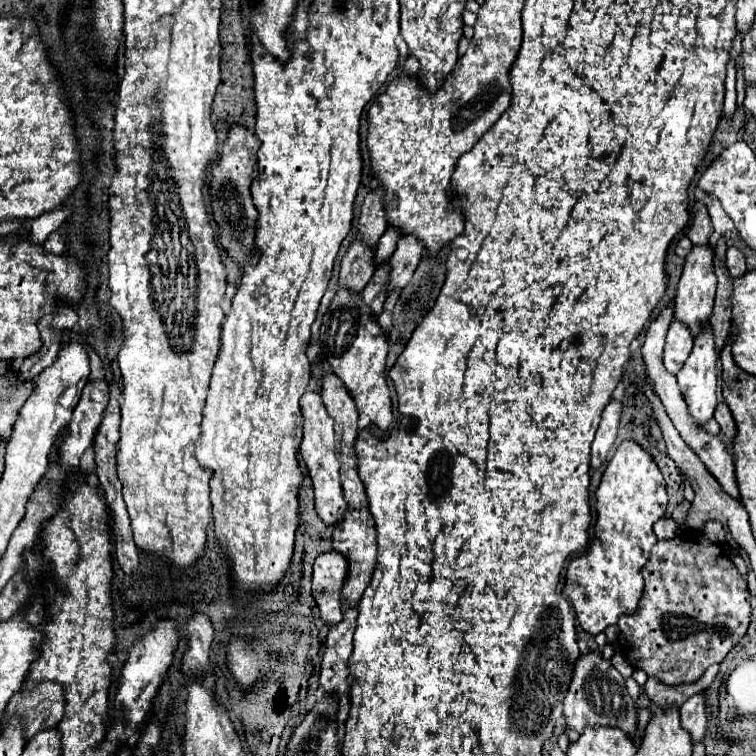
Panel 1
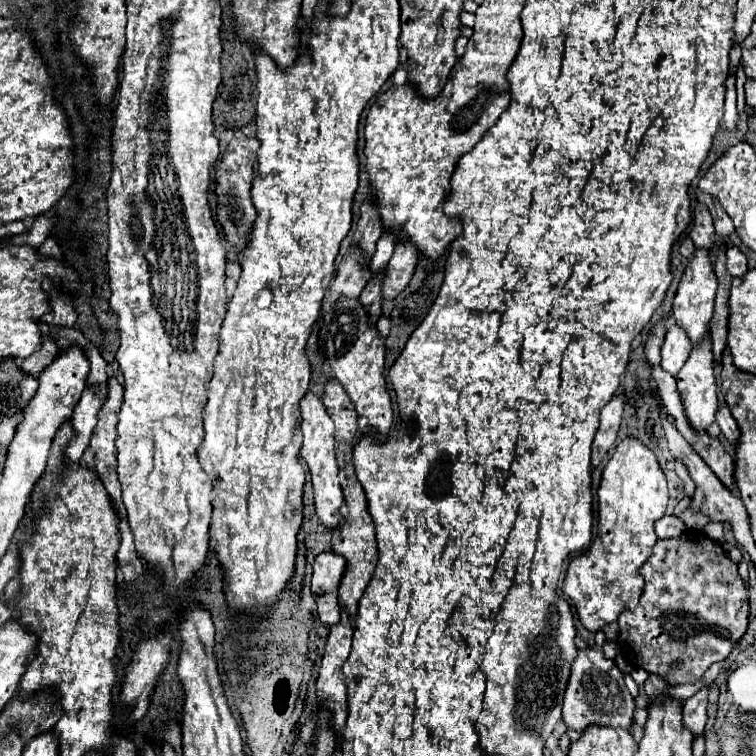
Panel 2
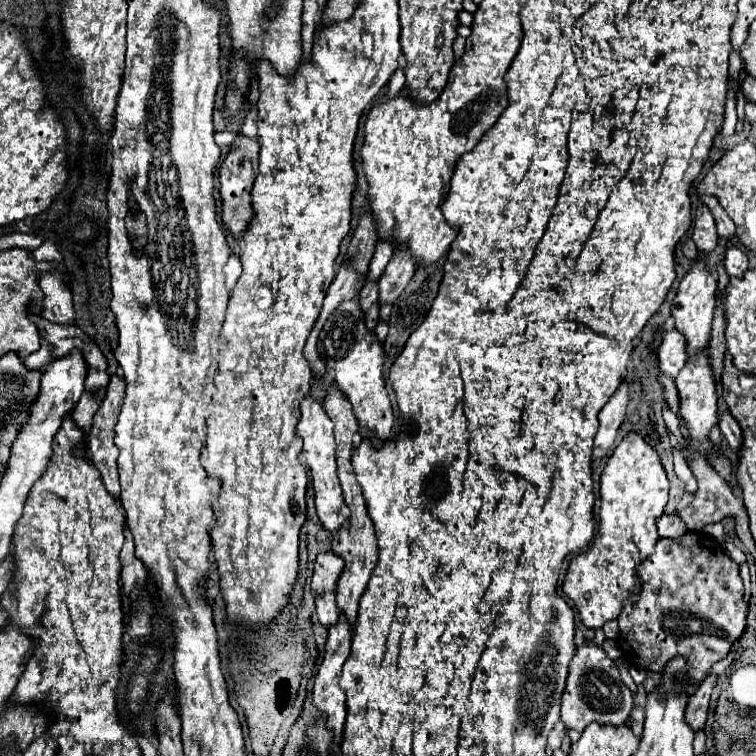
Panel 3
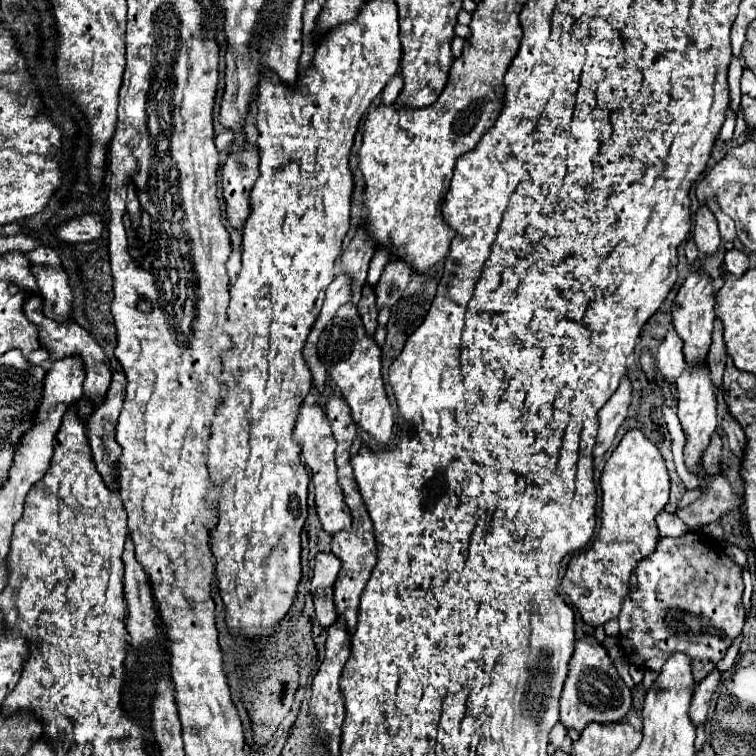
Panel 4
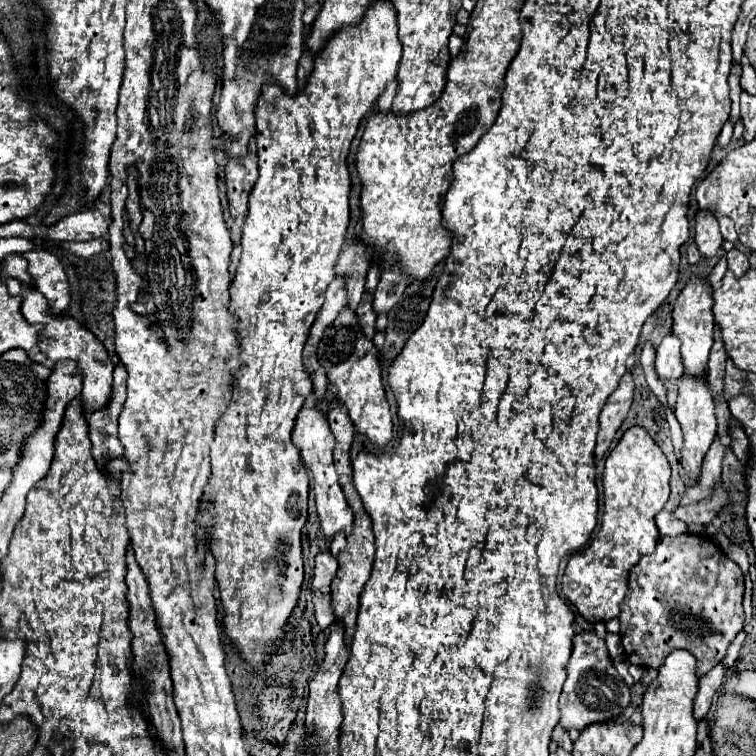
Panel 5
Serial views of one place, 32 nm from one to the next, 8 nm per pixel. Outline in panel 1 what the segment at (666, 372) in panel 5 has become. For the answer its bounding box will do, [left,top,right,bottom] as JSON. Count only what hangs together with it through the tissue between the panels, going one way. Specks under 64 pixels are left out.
[664,320,694,374]

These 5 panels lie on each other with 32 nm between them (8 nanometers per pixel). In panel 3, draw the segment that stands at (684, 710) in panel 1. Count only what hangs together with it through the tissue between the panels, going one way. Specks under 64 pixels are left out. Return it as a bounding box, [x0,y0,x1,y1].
[686,676,718,730]

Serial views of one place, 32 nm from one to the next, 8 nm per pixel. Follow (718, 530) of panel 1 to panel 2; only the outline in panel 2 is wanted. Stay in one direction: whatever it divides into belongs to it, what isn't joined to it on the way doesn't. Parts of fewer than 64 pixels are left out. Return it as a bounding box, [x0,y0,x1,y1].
[704,522,725,544]

